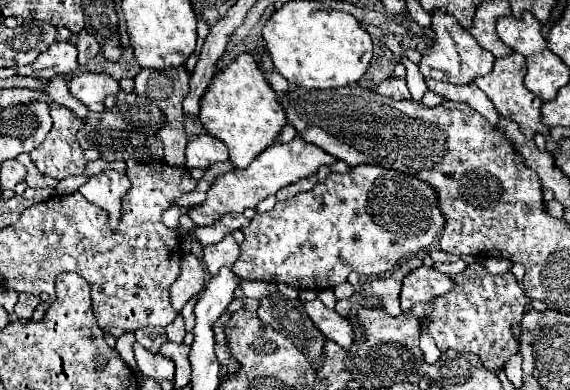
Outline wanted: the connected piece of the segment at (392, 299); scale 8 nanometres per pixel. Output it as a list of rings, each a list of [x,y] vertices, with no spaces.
[[[414,256],[400,264],[392,275],[370,279],[361,286],[360,305],[364,308],[384,308],[388,314],[400,314],[400,288],[402,278],[416,266],[422,264],[422,258]]]

